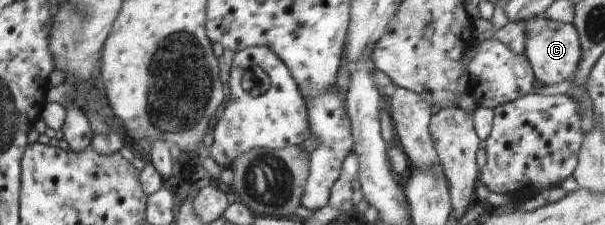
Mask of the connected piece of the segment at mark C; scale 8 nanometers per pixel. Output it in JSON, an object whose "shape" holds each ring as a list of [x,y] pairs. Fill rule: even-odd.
{"shape":[[[531,17],[525,22],[525,50],[536,79],[543,85],[551,86],[563,80],[572,80],[581,60],[581,45],[575,25],[561,21],[538,17]]]}

